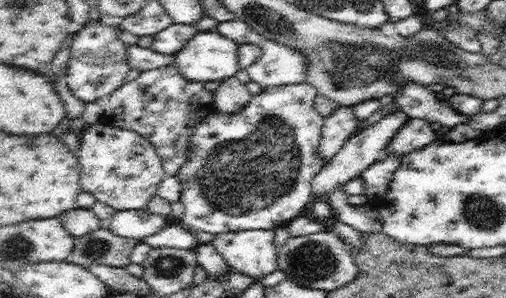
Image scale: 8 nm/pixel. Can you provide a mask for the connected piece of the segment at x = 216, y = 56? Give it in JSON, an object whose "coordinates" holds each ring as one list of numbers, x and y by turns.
{"coordinates":[[204,30,176,55,176,66,198,82,223,81,240,70,240,47,235,39,217,30]]}

